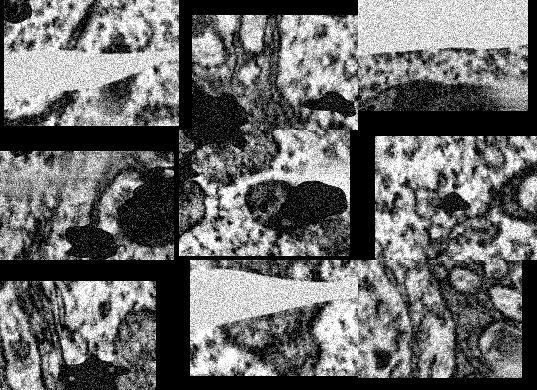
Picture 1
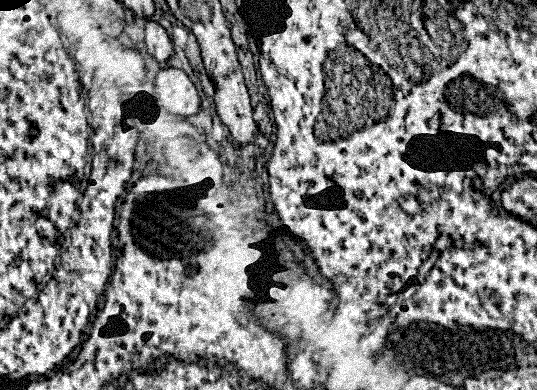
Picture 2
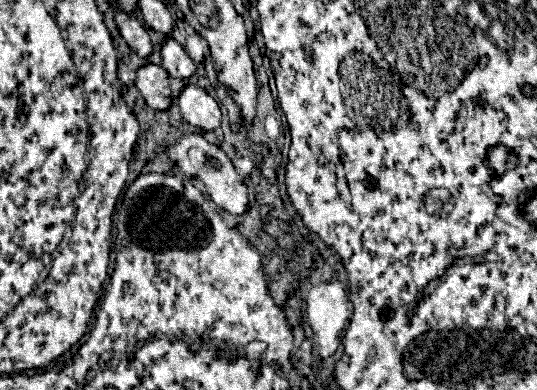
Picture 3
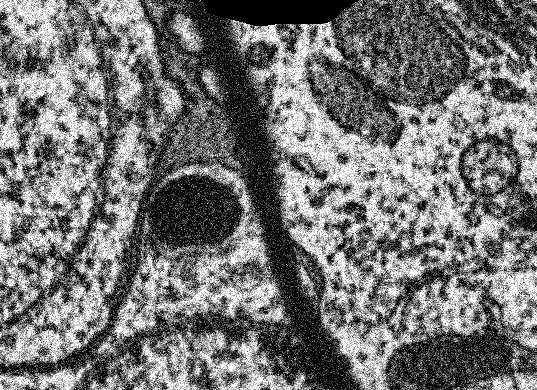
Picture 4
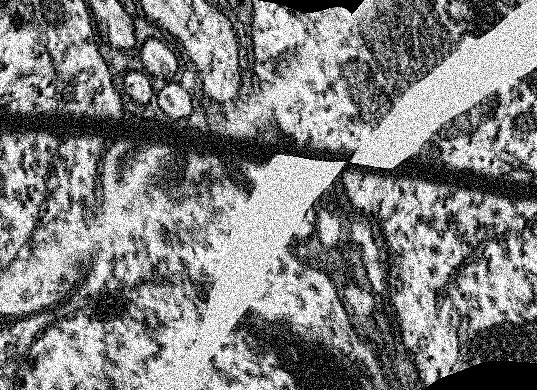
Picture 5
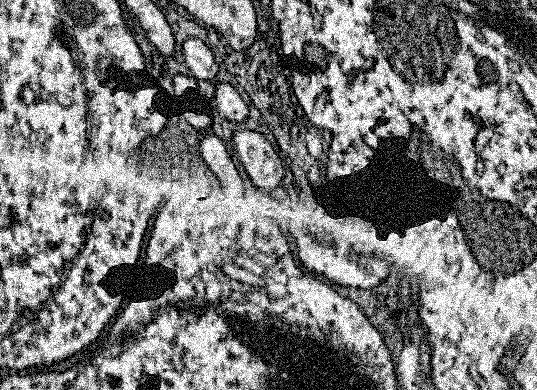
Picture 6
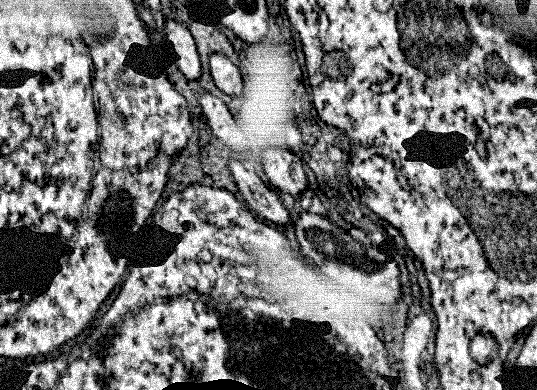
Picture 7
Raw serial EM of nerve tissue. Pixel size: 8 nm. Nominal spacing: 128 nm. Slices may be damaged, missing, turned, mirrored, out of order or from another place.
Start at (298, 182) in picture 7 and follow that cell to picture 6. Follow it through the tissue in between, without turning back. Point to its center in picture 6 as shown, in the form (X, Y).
(261, 160)

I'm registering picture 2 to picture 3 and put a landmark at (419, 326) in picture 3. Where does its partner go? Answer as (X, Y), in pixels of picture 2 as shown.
(413, 319)

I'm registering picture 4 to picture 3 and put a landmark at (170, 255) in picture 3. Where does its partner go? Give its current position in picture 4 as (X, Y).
(185, 249)

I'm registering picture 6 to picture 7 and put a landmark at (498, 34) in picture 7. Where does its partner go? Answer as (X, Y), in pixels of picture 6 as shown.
(488, 31)

